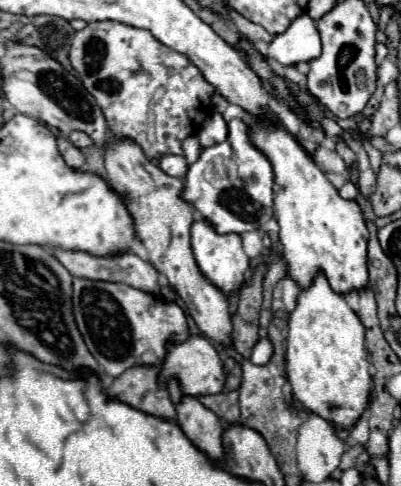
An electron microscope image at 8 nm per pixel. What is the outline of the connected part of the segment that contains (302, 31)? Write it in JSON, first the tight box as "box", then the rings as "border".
{"box":[268,13,320,65],"border":[[[306,13],[296,17],[292,25],[274,37],[268,47],[268,57],[282,63],[282,65],[296,65],[296,63],[310,63],[320,55],[320,35],[316,29],[316,21]]]}

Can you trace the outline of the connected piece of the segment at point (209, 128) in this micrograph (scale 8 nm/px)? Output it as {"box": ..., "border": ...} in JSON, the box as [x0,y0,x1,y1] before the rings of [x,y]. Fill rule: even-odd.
{"box":[198,113,228,147],"border":[[[212,113],[210,117],[206,117],[206,121],[202,123],[202,127],[198,131],[198,139],[200,139],[202,147],[222,143],[226,137],[228,137],[228,123],[224,121],[222,113]]]}

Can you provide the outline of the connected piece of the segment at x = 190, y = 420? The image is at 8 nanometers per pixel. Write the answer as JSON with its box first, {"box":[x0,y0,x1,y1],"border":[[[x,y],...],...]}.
{"box":[176,395,222,461],"border":[[[182,395],[182,401],[176,405],[178,423],[186,437],[202,449],[212,461],[222,459],[222,421],[214,411],[204,407],[198,397]]]}

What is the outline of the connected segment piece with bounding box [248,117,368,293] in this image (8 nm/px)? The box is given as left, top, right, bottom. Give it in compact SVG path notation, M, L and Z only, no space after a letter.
M252 117L248 127L250 143L266 155L274 169L276 177L276 197L274 197L274 217L280 225L280 243L284 245L284 257L290 265L290 275L298 283L298 287L308 287L318 271L324 271L330 279L330 285L336 293L348 293L352 289L362 289L368 285L368 269L366 269L366 243L368 243L368 229L366 219L356 201L346 201L338 195L336 187L324 177L324 173L316 167L312 157L304 151L304 147L292 137L280 121L264 121Z

